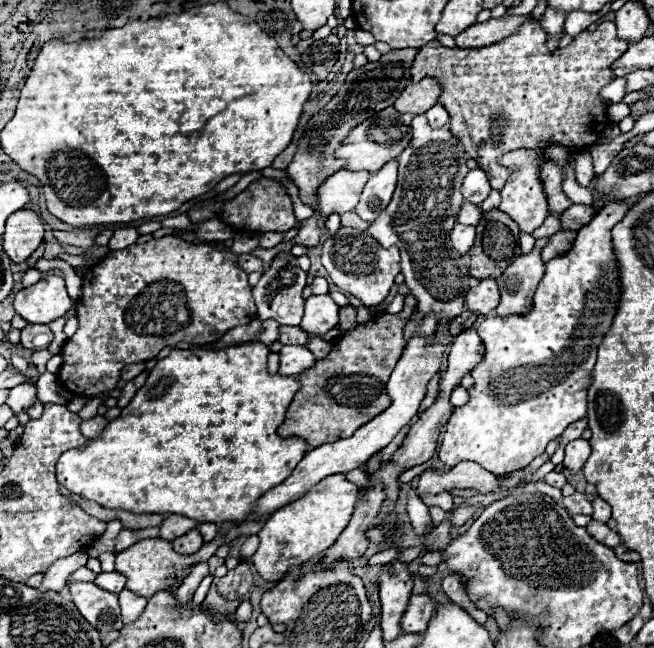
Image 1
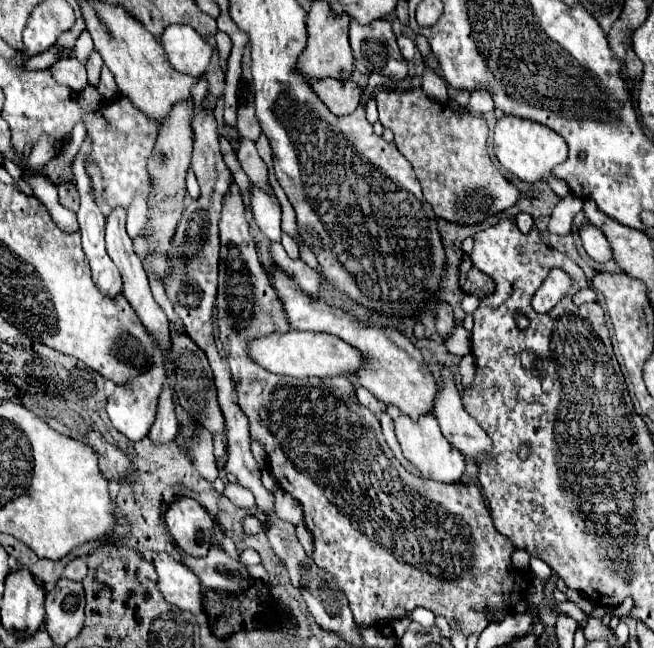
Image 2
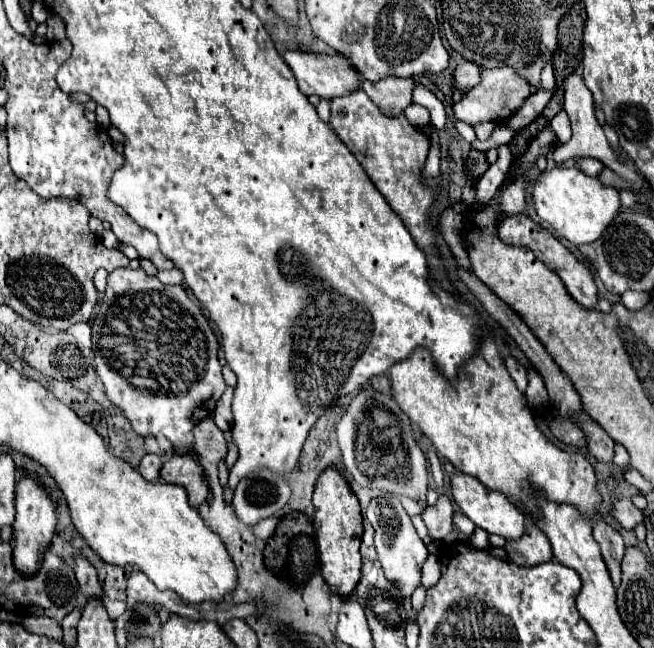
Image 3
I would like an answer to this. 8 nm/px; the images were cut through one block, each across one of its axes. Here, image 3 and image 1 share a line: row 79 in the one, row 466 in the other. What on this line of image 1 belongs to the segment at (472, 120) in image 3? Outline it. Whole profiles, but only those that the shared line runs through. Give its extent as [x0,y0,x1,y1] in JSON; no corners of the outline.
[438,200,632,476]

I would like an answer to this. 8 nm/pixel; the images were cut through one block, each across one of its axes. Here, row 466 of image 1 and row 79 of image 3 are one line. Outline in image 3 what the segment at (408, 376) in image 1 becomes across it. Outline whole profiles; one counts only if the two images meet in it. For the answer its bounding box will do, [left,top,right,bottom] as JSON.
[282,50,360,98]

